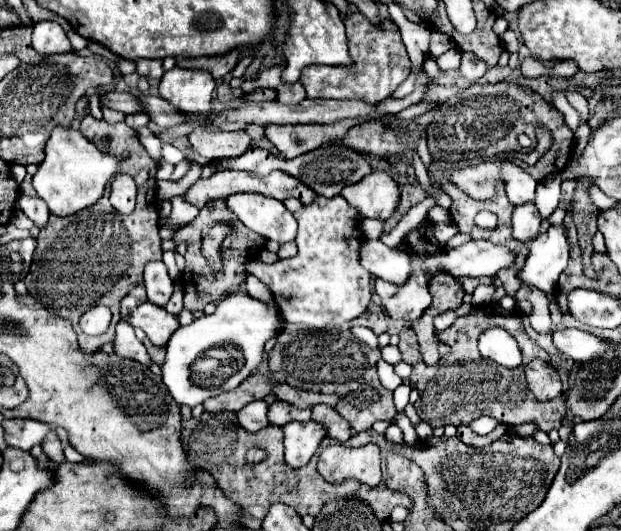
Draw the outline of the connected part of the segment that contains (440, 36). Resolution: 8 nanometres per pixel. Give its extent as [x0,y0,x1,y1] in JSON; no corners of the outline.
[420,17,454,57]

